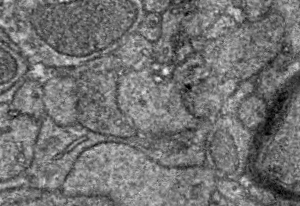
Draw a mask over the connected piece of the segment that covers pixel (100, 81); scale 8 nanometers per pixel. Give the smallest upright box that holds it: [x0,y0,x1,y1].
[61,56,138,139]

